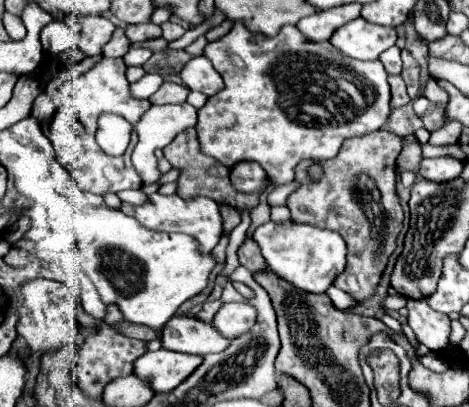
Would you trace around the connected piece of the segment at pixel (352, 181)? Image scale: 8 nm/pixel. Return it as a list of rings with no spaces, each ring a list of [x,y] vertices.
[[[376,130],[364,136],[344,140],[340,156],[324,162],[324,176],[312,182],[306,176],[310,160],[296,166],[298,188],[288,196],[290,220],[338,232],[348,248],[346,268],[334,280],[334,286],[348,292],[356,302],[374,294],[384,272],[388,256],[396,248],[396,236],[402,228],[404,212],[396,194],[396,158],[402,150],[402,138],[388,130]]]

